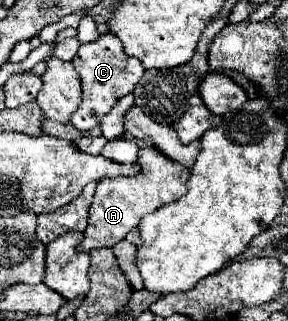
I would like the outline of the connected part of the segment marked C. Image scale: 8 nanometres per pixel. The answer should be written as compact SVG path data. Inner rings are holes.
M113 33L99 35L91 43L81 43L81 47L71 63L81 77L81 89L83 89L83 101L77 109L77 113L73 113L73 121L71 121L71 125L77 127L79 131L89 131L89 129L97 127L101 117L107 115L121 97L129 95L145 73L145 67L141 65L141 61L127 55L123 51L121 41Z

